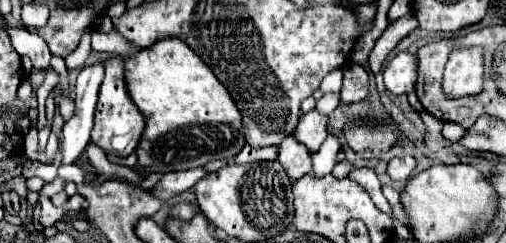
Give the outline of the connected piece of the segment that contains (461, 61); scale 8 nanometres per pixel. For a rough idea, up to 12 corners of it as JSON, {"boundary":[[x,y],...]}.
{"boundary":[[481,49],[449,55],[443,91],[473,95],[483,85]]}

